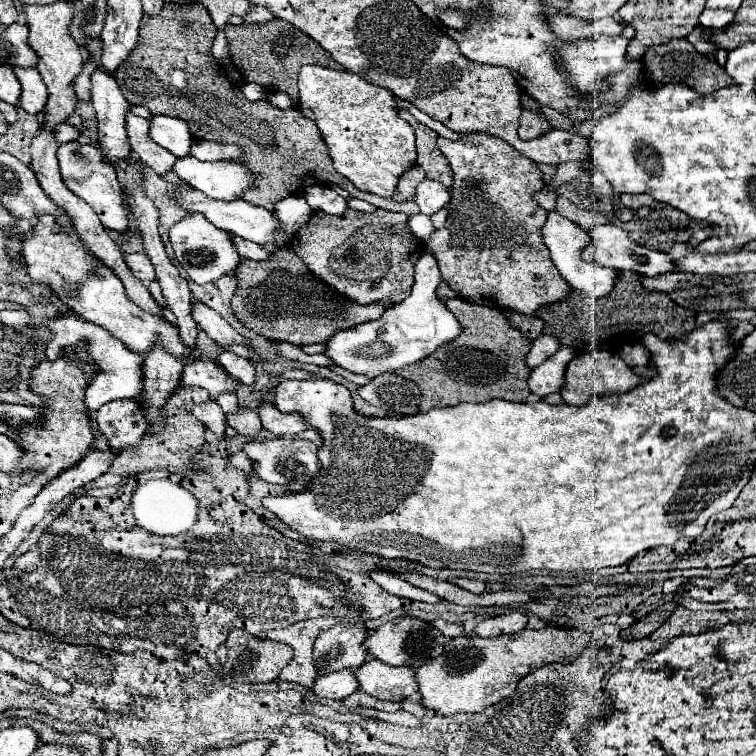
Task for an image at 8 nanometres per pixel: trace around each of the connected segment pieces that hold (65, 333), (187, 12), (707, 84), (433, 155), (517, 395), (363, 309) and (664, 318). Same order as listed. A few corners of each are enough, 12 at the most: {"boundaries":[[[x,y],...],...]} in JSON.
{"boundaries":[[[75,314],[49,320],[51,346],[85,342],[101,374],[85,408],[141,400],[143,354]],[[201,4],[145,14],[115,74],[127,102],[241,146],[273,210],[337,184],[309,118],[249,102],[211,56]],[[687,40],[645,52],[655,84],[685,82],[699,94],[733,86],[717,60]],[[409,110],[399,114],[415,130],[417,164],[449,190],[453,174],[437,148],[439,134]],[[445,306],[463,334],[401,370],[419,410],[525,402],[533,346],[501,310]],[[289,246],[243,260],[231,306],[247,328],[297,346],[371,322]],[[635,274],[591,300],[539,308],[545,334],[577,354],[617,352],[645,332],[685,338],[693,310]]]}

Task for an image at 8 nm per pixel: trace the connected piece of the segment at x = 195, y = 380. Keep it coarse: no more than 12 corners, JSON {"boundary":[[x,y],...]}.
{"boundary":[[207,358],[183,368],[181,386],[205,388],[213,402],[241,386]]}

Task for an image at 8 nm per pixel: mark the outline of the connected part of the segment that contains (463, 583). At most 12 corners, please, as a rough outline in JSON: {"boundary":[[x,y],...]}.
{"boundary":[[455,578],[453,584],[483,594],[487,588],[481,580]]}

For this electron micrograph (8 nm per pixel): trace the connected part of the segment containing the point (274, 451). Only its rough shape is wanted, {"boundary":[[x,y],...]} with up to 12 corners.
{"boundary":[[299,438],[253,440],[243,452],[257,476],[305,488],[321,462],[319,446]]}

